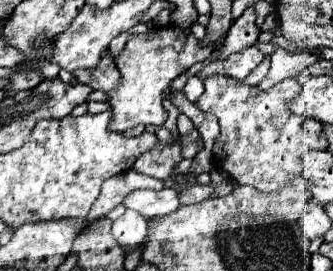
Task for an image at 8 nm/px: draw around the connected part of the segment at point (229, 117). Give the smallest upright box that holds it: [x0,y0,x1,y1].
[197,76,301,190]

